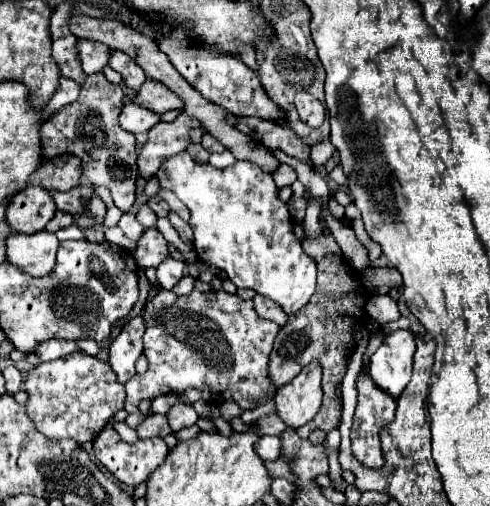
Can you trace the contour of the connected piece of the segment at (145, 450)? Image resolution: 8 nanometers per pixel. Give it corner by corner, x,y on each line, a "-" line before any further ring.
107,425
107,429
99,433
99,437
93,441
93,453
121,483
129,487
137,487
139,483
147,481
147,477
165,461
169,447
165,445
163,439
145,439
129,445
117,435
117,431
111,425

